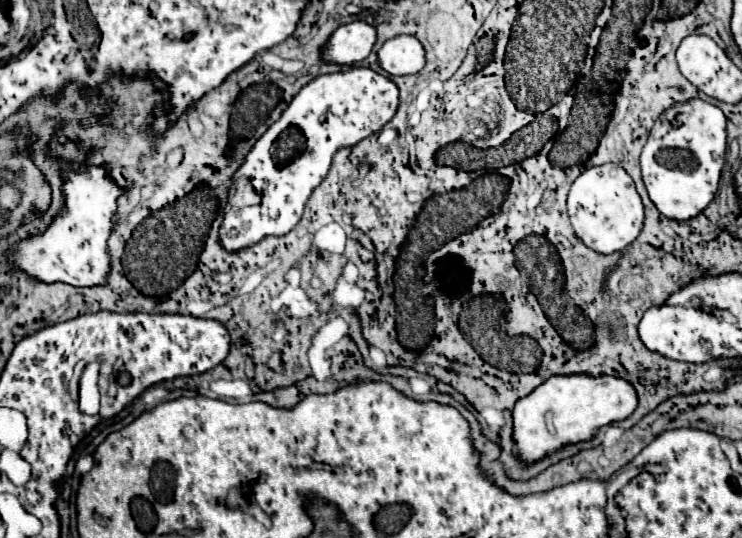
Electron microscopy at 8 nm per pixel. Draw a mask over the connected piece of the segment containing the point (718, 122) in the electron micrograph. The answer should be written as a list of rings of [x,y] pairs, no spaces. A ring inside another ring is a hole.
[[[696,97],[684,103],[674,103],[670,109],[666,109],[656,119],[646,143],[646,151],[642,151],[640,155],[644,185],[648,189],[650,199],[660,209],[660,213],[664,213],[670,219],[686,221],[696,217],[704,207],[708,207],[718,189],[720,171],[724,167],[724,153],[726,153],[726,115],[718,107]]]

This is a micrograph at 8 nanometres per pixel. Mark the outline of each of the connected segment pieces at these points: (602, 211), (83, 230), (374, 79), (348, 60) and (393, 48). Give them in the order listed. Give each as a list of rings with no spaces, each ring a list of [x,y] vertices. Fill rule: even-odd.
[[[604,163],[582,171],[572,183],[568,193],[568,215],[584,245],[606,255],[624,249],[638,237],[644,221],[644,207],[632,177],[620,165]]]
[[[82,167],[80,171],[64,173],[64,209],[54,217],[46,233],[24,239],[12,253],[16,267],[28,275],[44,281],[56,283],[64,281],[74,287],[102,285],[110,271],[110,257],[106,251],[106,241],[112,233],[112,215],[116,211],[116,201],[122,195],[118,185],[106,177],[106,167]]]
[[[350,67],[346,71],[320,75],[310,81],[292,99],[282,117],[252,147],[246,163],[236,173],[232,187],[234,195],[230,197],[220,227],[220,241],[224,249],[238,251],[258,243],[266,235],[286,235],[300,221],[312,189],[326,177],[334,153],[378,133],[394,117],[398,103],[398,87],[370,67]],[[288,127],[302,131],[306,137],[306,147],[286,165],[276,165],[270,149]],[[244,193],[254,193],[258,201],[250,203],[252,199],[246,199]]]
[[[366,21],[340,25],[326,43],[322,57],[338,65],[354,65],[366,59],[376,43],[376,29]]]
[[[414,35],[392,37],[378,51],[378,63],[390,75],[418,73],[426,63],[424,47]]]

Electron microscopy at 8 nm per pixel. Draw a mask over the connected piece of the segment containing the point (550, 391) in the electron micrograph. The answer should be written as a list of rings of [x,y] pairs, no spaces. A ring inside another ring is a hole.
[[[588,373],[552,375],[514,407],[514,441],[522,461],[532,463],[560,449],[566,443],[588,441],[596,429],[612,421],[622,421],[638,405],[636,389],[622,377],[590,377]]]

